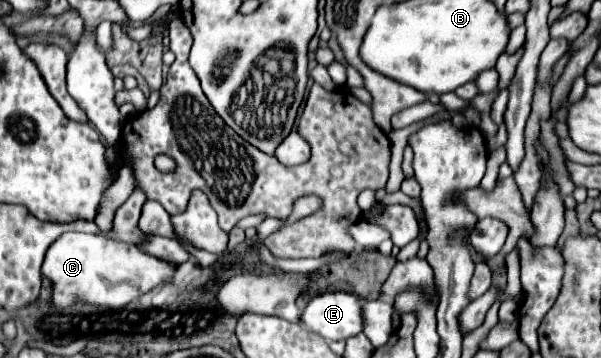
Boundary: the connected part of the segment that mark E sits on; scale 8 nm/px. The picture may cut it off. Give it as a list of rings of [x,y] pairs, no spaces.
[[[324,292],[314,296],[300,316],[300,324],[326,338],[346,340],[362,332],[362,300],[346,292]]]

